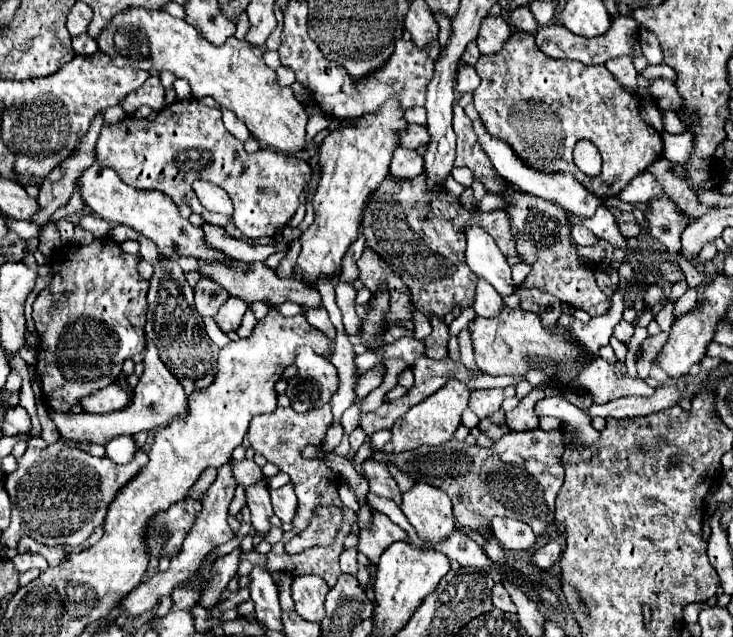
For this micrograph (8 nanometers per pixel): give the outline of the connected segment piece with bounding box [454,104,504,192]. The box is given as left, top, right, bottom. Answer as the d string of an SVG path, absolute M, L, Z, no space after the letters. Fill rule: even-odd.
M456 104L454 106L454 132L458 136L458 148L456 148L456 162L454 166L466 166L474 172L474 178L484 182L488 192L504 192L502 182L494 180L492 164L484 150L480 148L476 134L472 130L472 122L466 116L466 112Z

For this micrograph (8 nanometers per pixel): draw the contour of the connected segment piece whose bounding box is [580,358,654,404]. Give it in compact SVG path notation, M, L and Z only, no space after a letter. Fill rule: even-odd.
M594 358L590 366L582 370L580 384L590 392L596 404L612 402L622 396L650 396L654 392L654 388L644 384L642 378L632 380L626 376L626 372L624 378L616 378L614 370L604 358Z

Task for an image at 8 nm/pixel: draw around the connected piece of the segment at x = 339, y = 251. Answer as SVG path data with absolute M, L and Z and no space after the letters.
M388 100L376 114L364 116L358 126L350 128L344 124L322 142L318 150L318 164L322 174L312 198L316 218L312 226L300 236L302 252L296 262L298 278L314 284L318 274L332 276L342 270L342 256L358 236L368 198L388 174L388 162L392 160L392 152L398 148L396 132L406 126L402 114L404 110L400 108L398 100Z

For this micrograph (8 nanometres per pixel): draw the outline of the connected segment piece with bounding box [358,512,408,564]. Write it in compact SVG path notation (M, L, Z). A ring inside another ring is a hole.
M372 512L372 520L370 526L360 530L360 544L358 550L362 554L368 556L370 562L378 562L380 554L398 540L408 540L406 532L402 528L398 528L388 516L380 514L380 512Z

